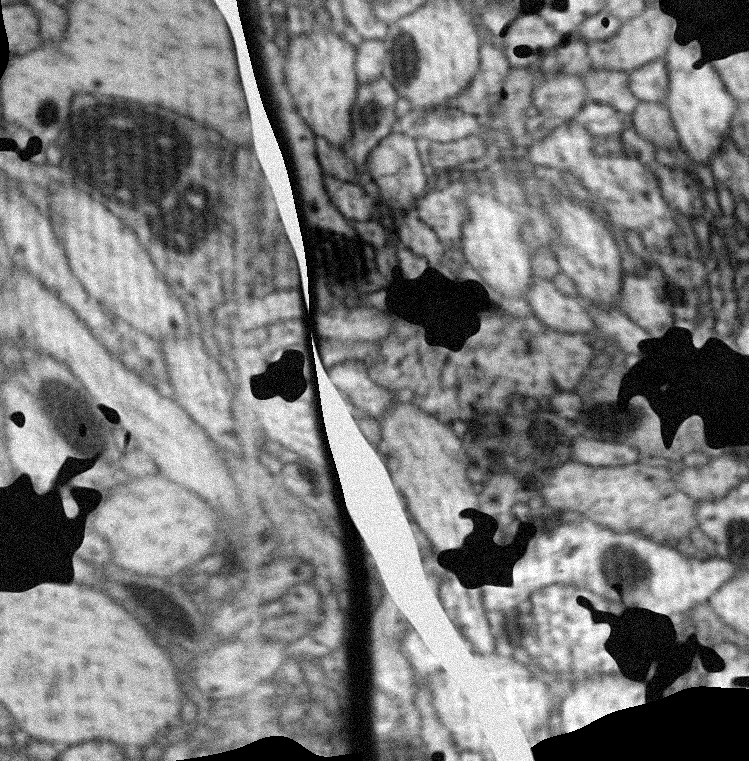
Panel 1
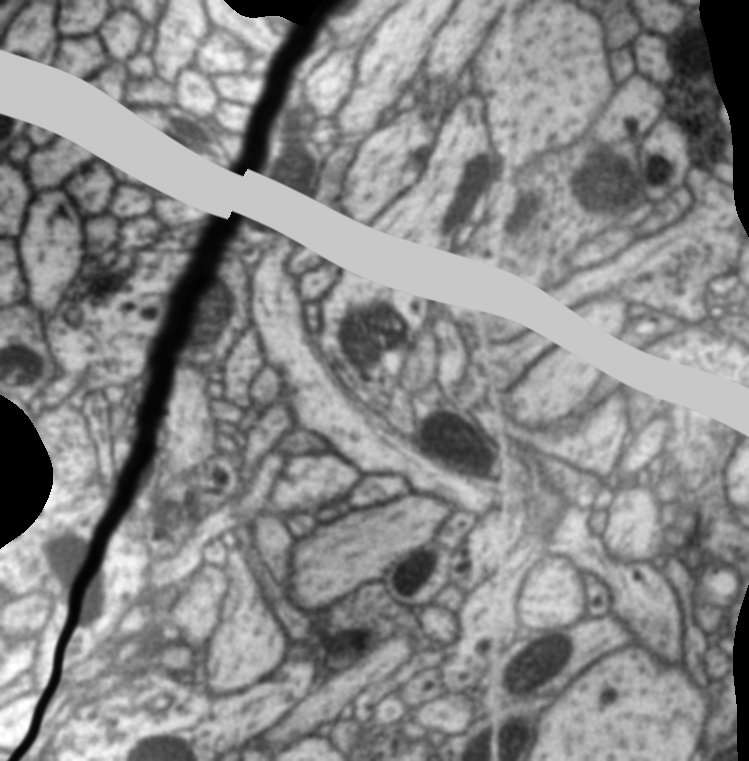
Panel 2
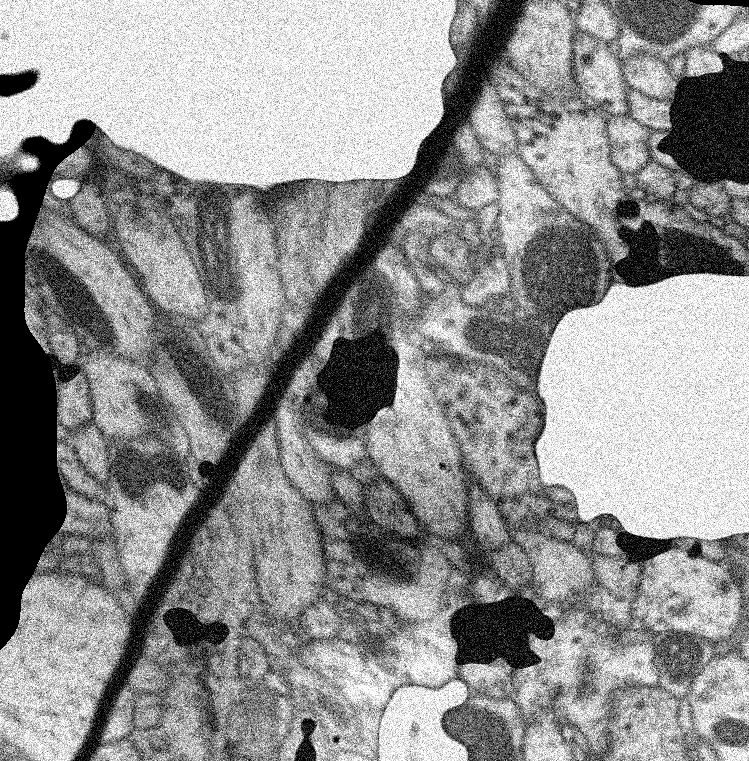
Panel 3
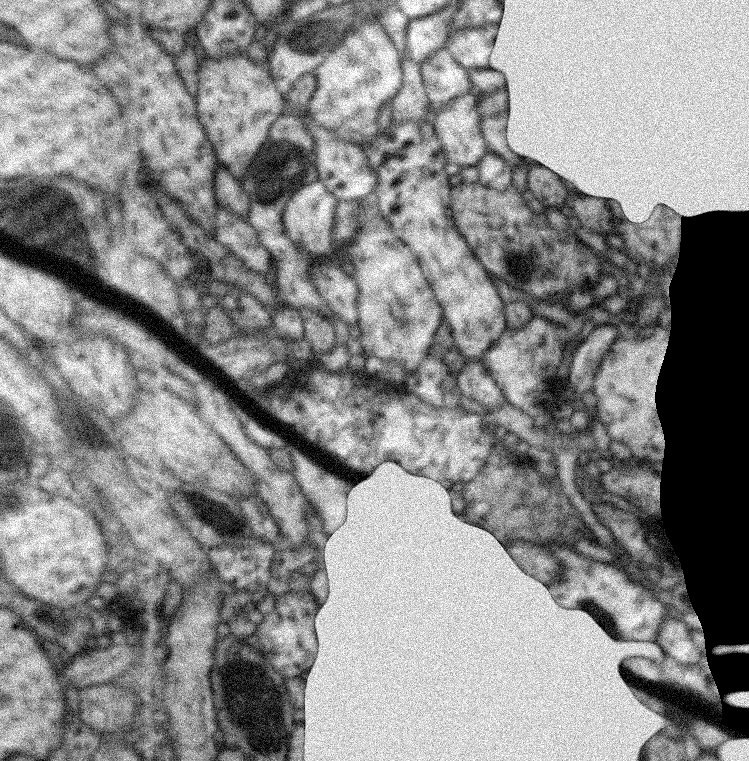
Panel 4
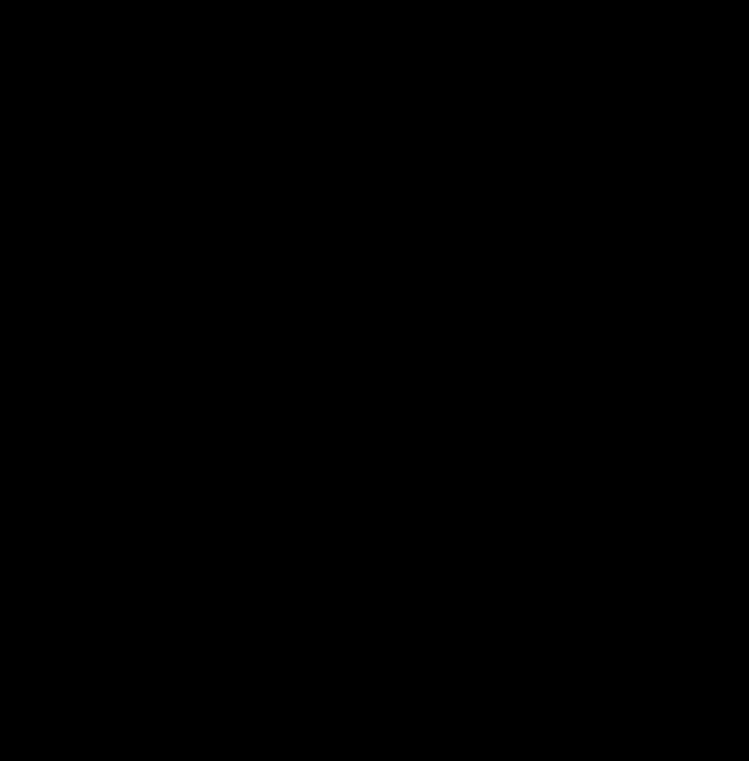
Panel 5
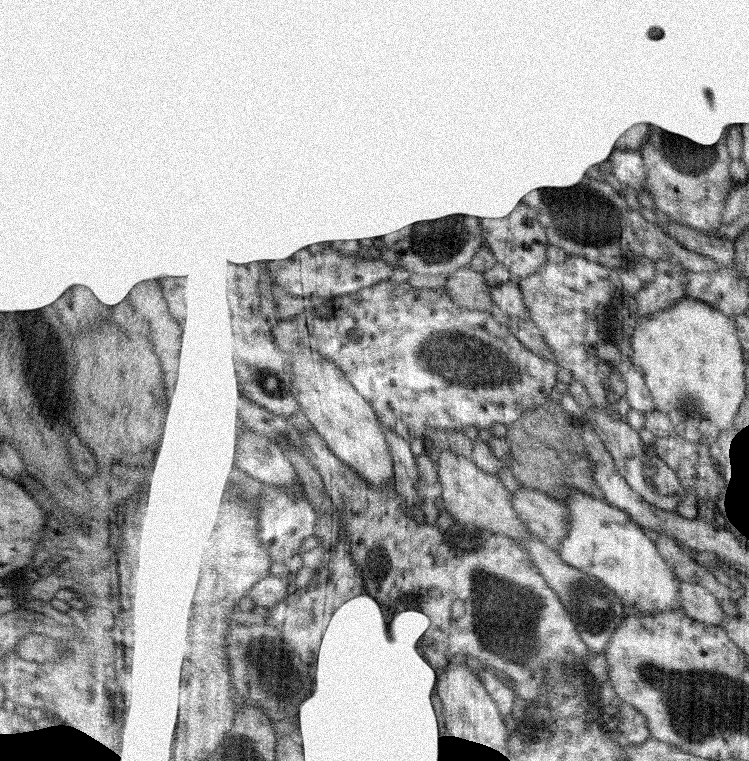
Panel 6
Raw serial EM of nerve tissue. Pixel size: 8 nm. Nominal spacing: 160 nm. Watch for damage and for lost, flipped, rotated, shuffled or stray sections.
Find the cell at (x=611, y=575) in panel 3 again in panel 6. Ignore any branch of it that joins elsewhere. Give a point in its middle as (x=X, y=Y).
(x=544, y=516)

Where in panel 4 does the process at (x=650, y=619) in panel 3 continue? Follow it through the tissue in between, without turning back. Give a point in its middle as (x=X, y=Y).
(x=611, y=615)

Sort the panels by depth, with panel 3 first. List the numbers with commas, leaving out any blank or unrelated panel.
3, 6, 4, 1, 2

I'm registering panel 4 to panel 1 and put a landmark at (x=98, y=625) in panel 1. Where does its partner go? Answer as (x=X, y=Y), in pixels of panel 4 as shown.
(x=14, y=649)

